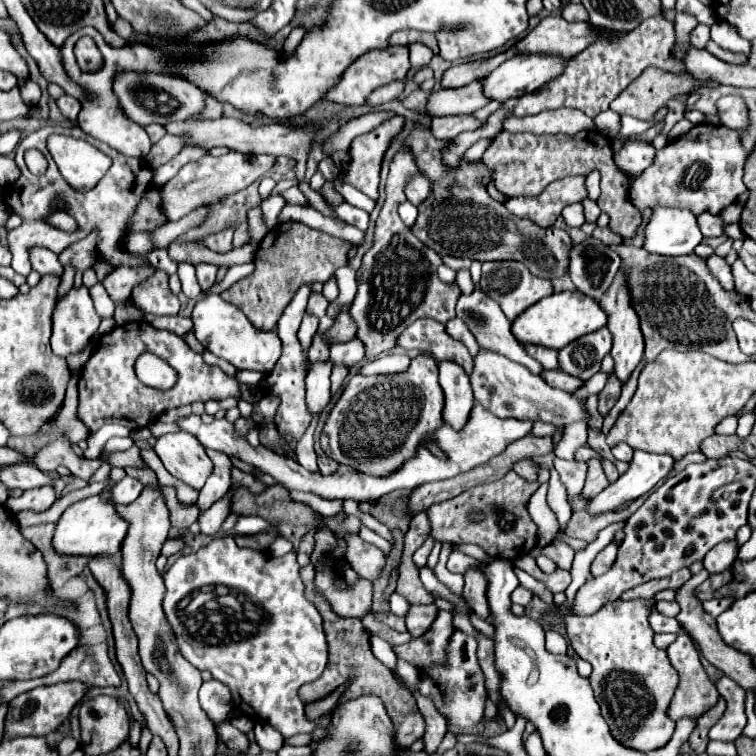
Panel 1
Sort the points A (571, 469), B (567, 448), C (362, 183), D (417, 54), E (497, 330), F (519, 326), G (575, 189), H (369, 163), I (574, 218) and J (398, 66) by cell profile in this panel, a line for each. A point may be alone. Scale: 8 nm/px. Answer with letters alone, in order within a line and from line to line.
A
B
C H
D
E
F
G
I
J

